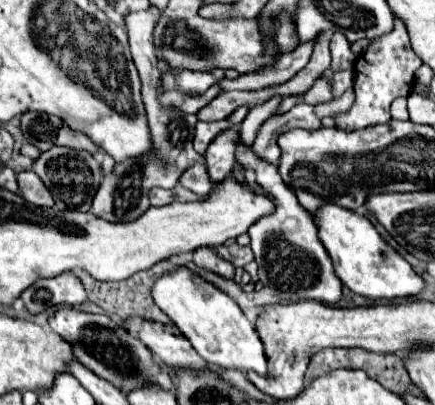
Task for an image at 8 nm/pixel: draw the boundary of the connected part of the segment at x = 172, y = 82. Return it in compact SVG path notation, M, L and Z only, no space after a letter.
M164 69L164 87L166 89L180 89L180 91L206 91L208 87L216 85L220 79L224 79L224 71L212 71L212 73L200 73L200 71L182 71L178 75Z

